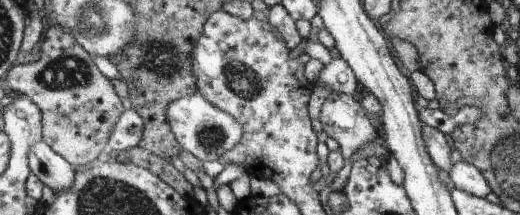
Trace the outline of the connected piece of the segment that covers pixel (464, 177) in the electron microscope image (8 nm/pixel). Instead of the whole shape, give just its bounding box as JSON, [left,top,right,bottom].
[449,160,491,198]

